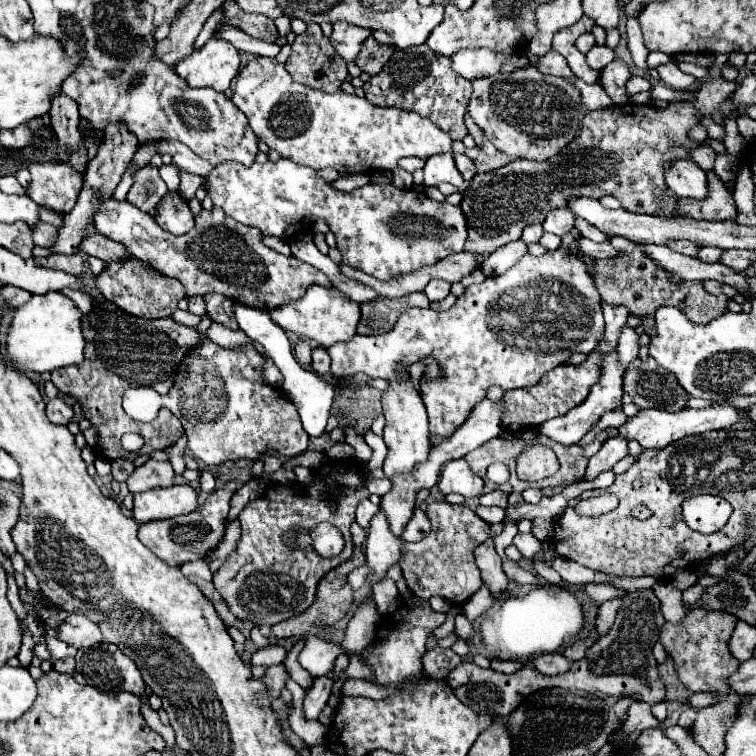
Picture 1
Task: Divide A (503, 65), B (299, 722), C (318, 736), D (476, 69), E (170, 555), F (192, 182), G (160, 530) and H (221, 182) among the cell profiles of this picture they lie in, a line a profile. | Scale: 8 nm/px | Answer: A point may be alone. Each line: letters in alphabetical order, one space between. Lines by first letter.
A D
B C
E G
F
H

